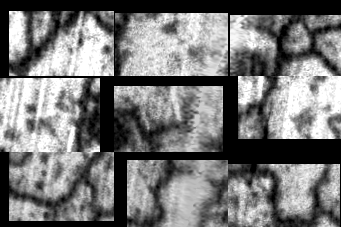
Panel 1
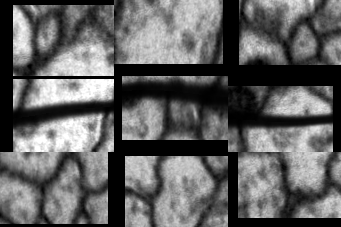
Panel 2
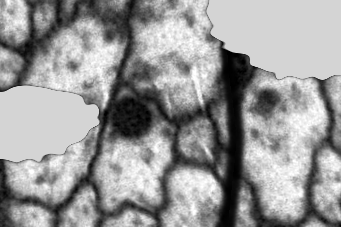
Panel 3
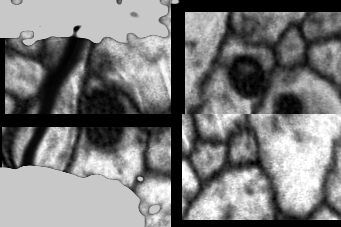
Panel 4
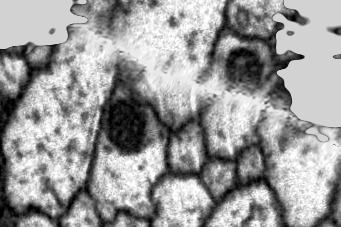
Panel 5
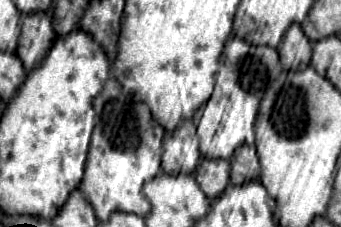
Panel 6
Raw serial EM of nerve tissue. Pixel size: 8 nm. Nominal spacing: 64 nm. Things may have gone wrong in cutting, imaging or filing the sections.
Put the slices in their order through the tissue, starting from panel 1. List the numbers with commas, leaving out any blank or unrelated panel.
1, 2, 3, 4, 5, 6

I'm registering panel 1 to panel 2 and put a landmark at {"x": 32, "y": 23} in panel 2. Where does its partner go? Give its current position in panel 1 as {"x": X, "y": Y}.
{"x": 27, "y": 17}

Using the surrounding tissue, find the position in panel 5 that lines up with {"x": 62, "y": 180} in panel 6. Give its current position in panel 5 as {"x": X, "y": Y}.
{"x": 69, "y": 183}

